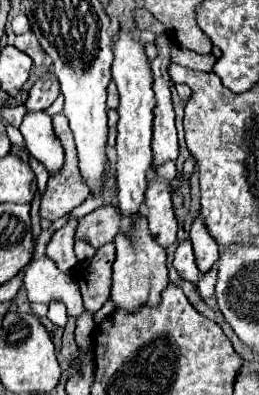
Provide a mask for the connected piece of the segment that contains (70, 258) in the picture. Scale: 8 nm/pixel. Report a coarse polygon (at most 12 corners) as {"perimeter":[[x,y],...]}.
{"perimeter":[[76,219],[60,227],[50,243],[48,257],[60,271],[74,273]]}

